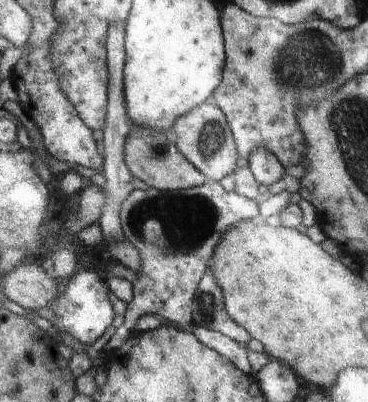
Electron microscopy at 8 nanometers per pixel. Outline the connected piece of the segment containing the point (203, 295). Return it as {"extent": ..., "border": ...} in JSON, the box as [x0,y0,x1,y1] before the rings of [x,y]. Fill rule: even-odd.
{"extent":[183,270,250,344],"border":[[[212,270],[202,276],[191,302],[191,311],[193,322],[191,326],[183,327],[185,331],[191,332],[193,326],[204,326],[222,332],[238,344],[246,344],[250,340],[250,334],[244,332],[242,326],[232,322],[232,318],[224,310],[222,290],[216,284],[216,276],[212,274]]]}

